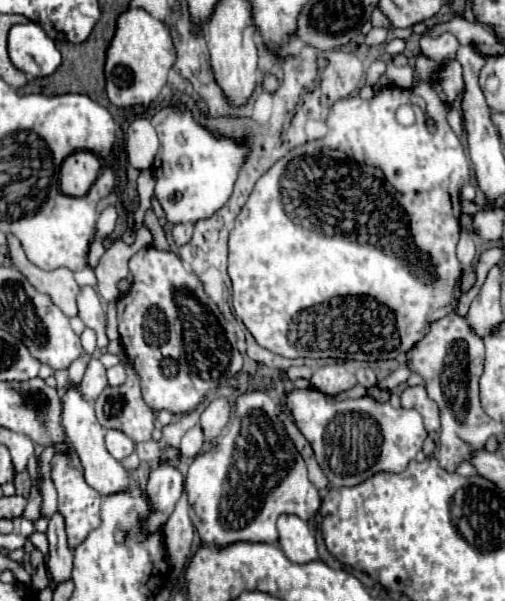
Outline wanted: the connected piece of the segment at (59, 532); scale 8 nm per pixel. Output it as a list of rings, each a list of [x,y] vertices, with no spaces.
[[[55,513],[49,519],[47,539],[49,539],[47,571],[51,573],[51,579],[59,585],[59,583],[71,579],[71,567],[73,567],[73,551],[67,545],[65,525],[63,525],[63,517],[59,517],[59,513]]]

